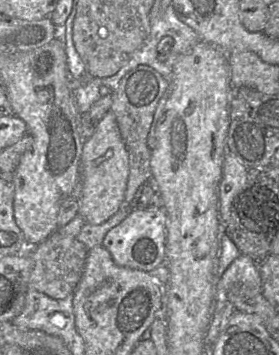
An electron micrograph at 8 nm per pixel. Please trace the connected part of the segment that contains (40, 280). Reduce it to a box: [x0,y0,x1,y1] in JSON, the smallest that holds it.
[28,229,88,300]

